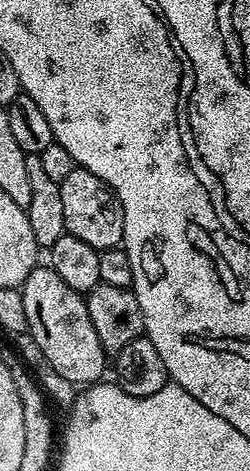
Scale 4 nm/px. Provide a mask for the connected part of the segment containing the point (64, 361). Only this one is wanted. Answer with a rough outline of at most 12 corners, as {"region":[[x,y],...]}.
{"region":[[49,265],[21,288],[27,331],[76,385],[108,370],[87,300]]}

